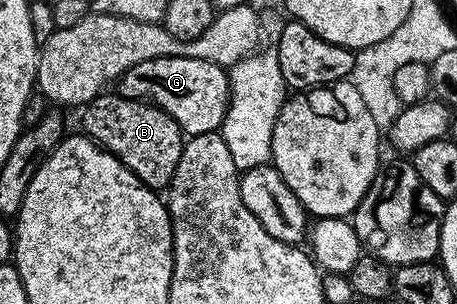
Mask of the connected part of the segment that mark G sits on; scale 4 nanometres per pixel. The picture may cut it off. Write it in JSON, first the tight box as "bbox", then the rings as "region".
{"bbox":[115,56,229,136],"region":[[[183,56],[143,60],[143,64],[135,64],[135,68],[117,79],[115,90],[124,98],[151,100],[153,105],[173,117],[185,136],[220,131],[229,107],[229,76],[226,67]]]}

